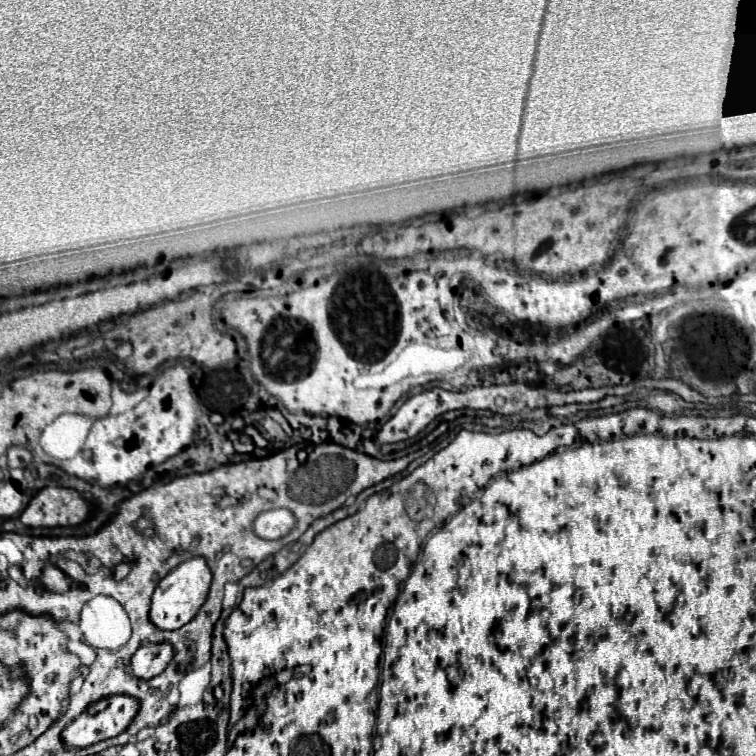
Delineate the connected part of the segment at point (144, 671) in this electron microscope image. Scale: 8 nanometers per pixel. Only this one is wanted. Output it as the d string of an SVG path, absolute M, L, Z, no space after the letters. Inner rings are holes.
M144 644L136 650L136 654L130 660L132 674L140 676L140 680L150 680L152 676L164 672L172 656L174 652L170 644Z

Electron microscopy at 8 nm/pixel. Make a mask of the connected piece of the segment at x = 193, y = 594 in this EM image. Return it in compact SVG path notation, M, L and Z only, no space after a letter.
M190 558L190 560L182 562L180 566L176 566L168 576L164 576L158 582L158 586L154 590L150 612L148 612L148 618L152 620L152 624L160 630L178 630L184 624L188 624L196 616L200 606L204 604L204 600L208 596L210 580L212 580L212 574L210 574L204 558Z

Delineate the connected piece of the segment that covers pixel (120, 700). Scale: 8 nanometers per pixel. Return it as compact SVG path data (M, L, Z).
M110 696L86 712L82 712L76 720L64 728L60 734L62 744L68 748L86 748L100 740L108 740L124 732L138 712L138 700L130 696Z

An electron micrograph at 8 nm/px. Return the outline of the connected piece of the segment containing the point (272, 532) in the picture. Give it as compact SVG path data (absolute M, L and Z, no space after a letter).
M276 508L276 510L268 510L268 512L262 512L256 516L254 532L256 532L256 536L260 536L264 540L278 540L294 528L294 522L296 520L294 520L292 512L288 512L284 508Z

